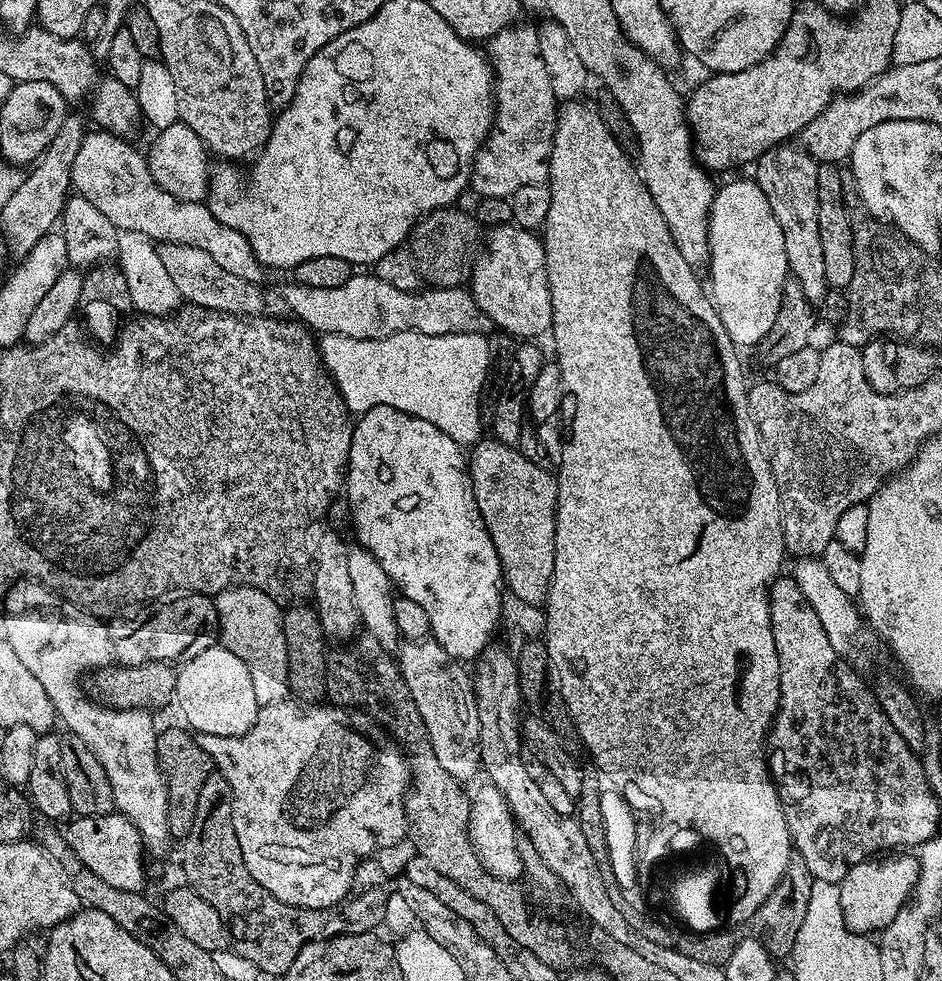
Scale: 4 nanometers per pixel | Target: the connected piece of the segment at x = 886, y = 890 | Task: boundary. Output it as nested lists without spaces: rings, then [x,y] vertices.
[[[888,854],[854,865],[839,883],[844,925],[852,932],[861,934],[872,934],[875,928],[883,930],[890,926],[899,908],[907,902],[918,876],[919,862],[912,854]]]

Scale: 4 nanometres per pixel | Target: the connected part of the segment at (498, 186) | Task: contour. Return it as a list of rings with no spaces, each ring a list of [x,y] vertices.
[[[517,22],[494,34],[486,44],[486,55],[492,65],[494,77],[494,127],[485,138],[480,151],[476,153],[476,159],[472,161],[472,178],[470,181],[471,191],[477,192],[477,197],[483,198],[511,198],[522,186],[534,186],[535,184],[548,183],[548,159],[552,153],[552,143],[554,142],[554,130],[556,129],[556,113],[558,111],[558,101],[554,94],[554,86],[550,86],[550,74],[546,74],[546,62],[542,62],[542,50],[538,50],[538,34],[533,25]]]

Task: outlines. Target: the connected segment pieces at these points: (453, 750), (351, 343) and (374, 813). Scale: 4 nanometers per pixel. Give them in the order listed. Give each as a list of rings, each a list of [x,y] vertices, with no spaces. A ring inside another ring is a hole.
[[[434,638],[404,642],[398,648],[398,667],[406,686],[412,695],[414,706],[418,706],[418,714],[426,722],[426,730],[430,742],[434,746],[434,754],[438,762],[442,762],[442,770],[455,780],[467,782],[481,771],[480,762],[480,719],[478,718],[478,702],[476,686],[461,661],[456,660]]]
[[[399,332],[381,340],[355,340],[338,334],[319,337],[318,351],[333,384],[344,399],[349,413],[363,414],[374,406],[394,406],[414,418],[426,418],[442,434],[450,434],[454,442],[472,446],[481,439],[480,391],[488,376],[488,348],[476,344],[475,332],[451,332],[450,334],[422,334],[421,332]]]
[[[285,698],[265,704],[259,709],[257,721],[250,730],[238,737],[222,737],[217,734],[202,733],[196,736],[198,746],[210,754],[215,771],[226,778],[231,790],[231,825],[236,835],[235,847],[238,860],[243,868],[250,870],[254,882],[262,886],[274,898],[290,906],[303,908],[329,908],[340,901],[352,888],[352,879],[361,860],[375,857],[383,848],[392,848],[400,839],[405,839],[408,819],[404,816],[404,798],[410,787],[412,771],[408,768],[408,758],[403,748],[377,724],[367,712],[358,708],[341,708],[331,702],[317,702],[307,708],[295,699]]]

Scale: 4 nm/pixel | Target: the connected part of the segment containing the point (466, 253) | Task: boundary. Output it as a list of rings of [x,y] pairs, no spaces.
[[[460,206],[439,208],[428,212],[412,227],[412,234],[406,241],[406,247],[415,258],[421,277],[431,287],[459,288],[469,279],[470,261],[481,236],[481,225],[477,224],[469,213],[467,216]]]

